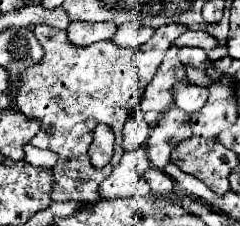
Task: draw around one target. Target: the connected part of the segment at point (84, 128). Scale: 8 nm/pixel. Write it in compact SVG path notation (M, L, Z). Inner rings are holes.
M46 24L34 26L34 34L44 48L44 58L38 64L26 68L22 74L16 106L24 116L42 116L40 132L30 140L30 144L48 148L58 154L58 162L52 170L54 202L100 200L100 184L106 176L110 176L112 168L120 162L124 152L124 122L138 110L146 84L154 78L158 66L162 64L164 52L184 32L186 26L182 24L166 24L158 28L150 42L142 44L142 48L122 48L112 40L80 48L70 44L66 30L56 30ZM98 124L110 126L115 136L114 156L104 168L94 168L88 156L92 130Z

